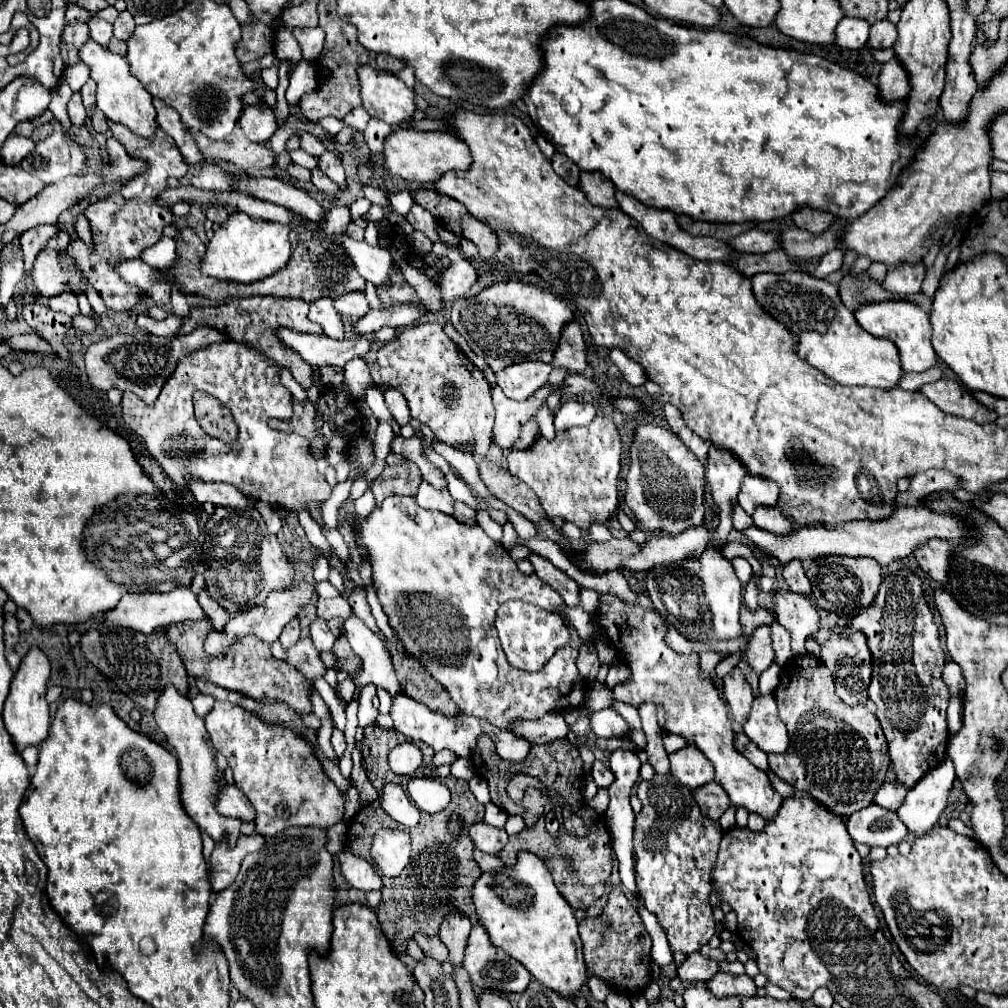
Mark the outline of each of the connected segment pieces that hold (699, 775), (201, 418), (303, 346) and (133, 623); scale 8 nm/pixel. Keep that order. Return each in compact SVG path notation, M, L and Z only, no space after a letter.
M689 744L669 754L669 760L671 760L671 774L691 790L713 780L711 762L707 762L707 758L697 746Z
M203 391L193 395L195 418L199 426L221 442L235 442L238 437L238 426L230 410L218 399Z
M281 328L277 334L307 364L319 366L319 368L321 366L343 368L351 358L365 356L373 348L373 342L369 336L335 340L335 338L327 338L325 334L309 334L309 332L289 330L289 328Z
M181 586L181 588L173 588L167 594L125 594L119 600L119 604L103 616L103 624L105 626L119 626L119 628L127 628L127 630L143 632L143 634L153 634L161 626L177 624L183 620L203 620L205 616L207 614L199 606L191 588Z

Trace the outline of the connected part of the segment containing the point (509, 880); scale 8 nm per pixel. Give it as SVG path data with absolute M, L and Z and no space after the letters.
M521 852L515 868L503 868L501 872L493 872L493 874L483 872L481 878L475 882L473 902L479 914L479 922L485 926L495 946L503 948L509 956L519 960L533 974L535 980L539 980L543 986L551 988L559 996L573 998L579 994L581 986L589 980L587 966L583 960L583 944L577 932L579 922L569 902L555 888L553 878L547 872L547 866L543 864L541 858L537 858L531 852Z

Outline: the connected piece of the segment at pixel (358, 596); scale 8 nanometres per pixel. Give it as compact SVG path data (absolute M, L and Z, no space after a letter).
M357 588L349 598L349 604L351 604L351 608L353 608L353 612L367 624L367 626L371 626L371 630L373 632L381 632L379 628L377 628L377 624L375 624L375 618L371 616L371 610L369 610L369 606L367 606L367 600L365 600L365 592L361 590L361 588Z

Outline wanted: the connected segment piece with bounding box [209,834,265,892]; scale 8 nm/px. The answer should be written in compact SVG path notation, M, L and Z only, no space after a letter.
M241 836L235 848L227 848L227 844L217 844L213 854L211 854L211 870L209 870L209 878L211 878L211 888L213 892L221 892L227 886L233 884L239 868L241 868L241 860L249 854L249 852L257 852L261 850L265 844L263 836Z

